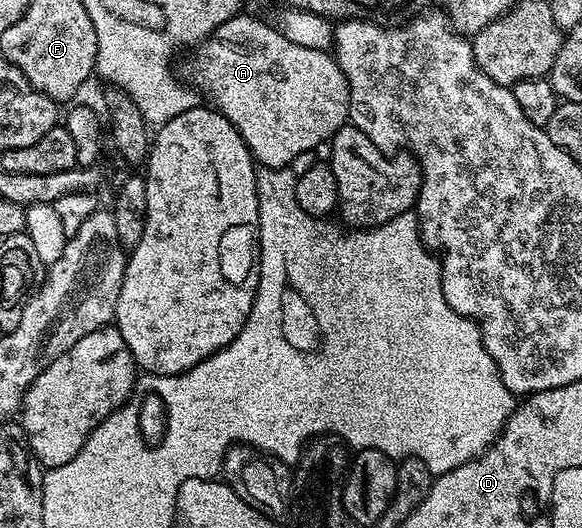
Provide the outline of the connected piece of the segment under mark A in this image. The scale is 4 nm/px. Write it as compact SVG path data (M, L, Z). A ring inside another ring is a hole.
M245 16L227 19L208 39L196 46L197 58L189 65L189 77L202 94L205 92L209 96L208 104L237 128L245 146L253 154L254 162L268 169L288 168L290 161L300 152L318 150L321 143L332 140L348 122L350 85L328 50L291 43L268 20Z

